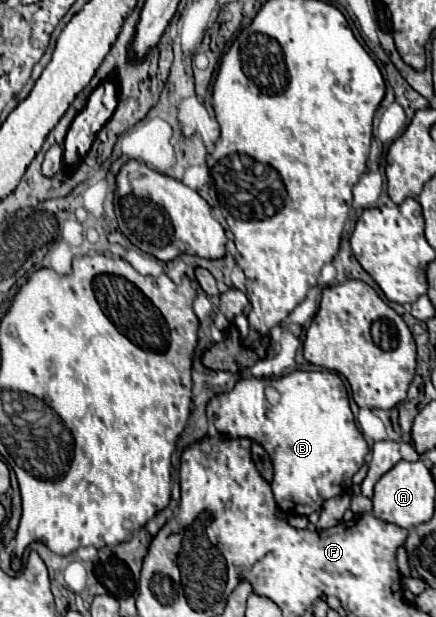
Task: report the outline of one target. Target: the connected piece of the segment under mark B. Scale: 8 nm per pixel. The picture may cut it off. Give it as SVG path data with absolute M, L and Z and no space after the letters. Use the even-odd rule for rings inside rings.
M295 370L281 378L245 378L239 380L233 390L213 396L207 404L207 416L215 424L215 428L223 434L229 434L231 438L251 438L259 442L267 454L273 460L273 494L277 500L277 506L285 514L301 514L309 516L317 510L321 510L323 502L343 494L353 474L363 466L363 458L367 454L367 444L363 434L357 430L353 412L349 408L349 398L345 384L341 382L339 374L335 372L301 372ZM275 386L279 392L279 402L271 404L265 398L265 388Z

